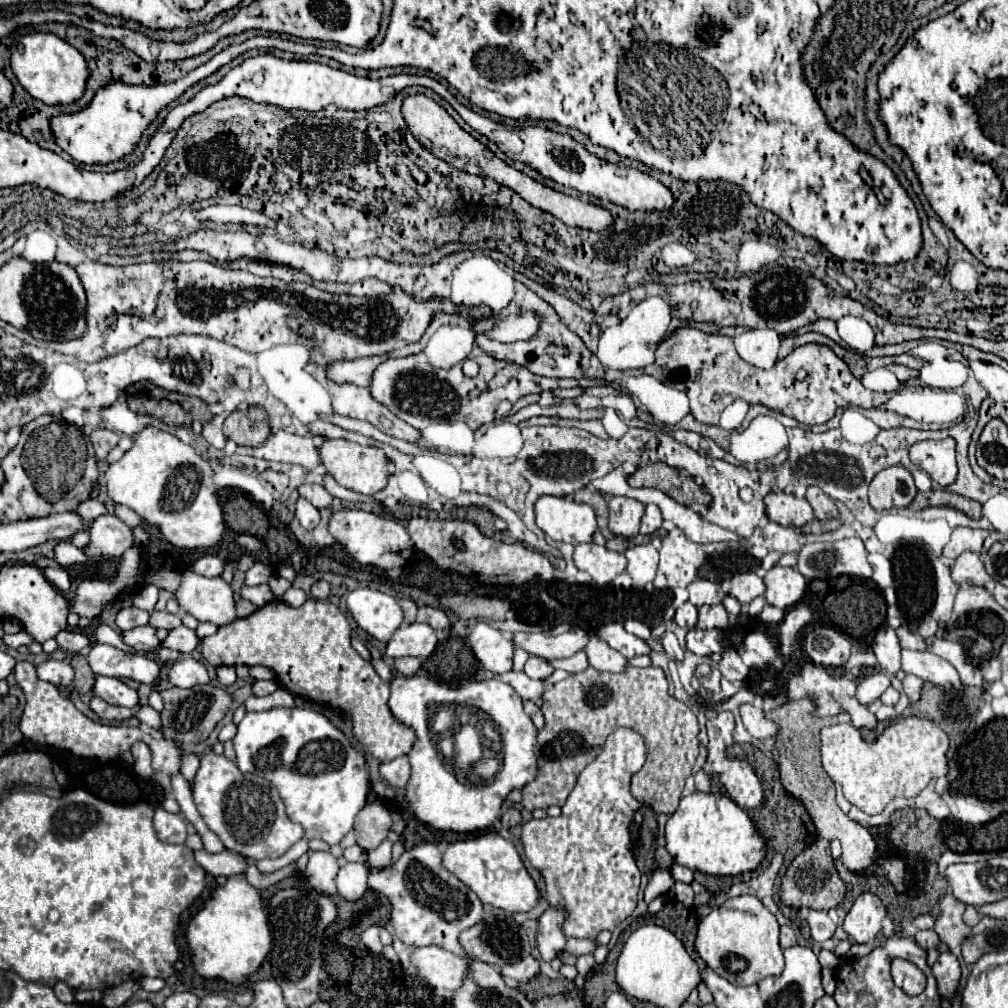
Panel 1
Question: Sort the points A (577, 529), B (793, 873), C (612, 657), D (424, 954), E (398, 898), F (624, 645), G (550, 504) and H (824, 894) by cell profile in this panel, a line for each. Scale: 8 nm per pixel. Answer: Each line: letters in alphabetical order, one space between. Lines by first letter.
A G
B H
C
D
E
F

